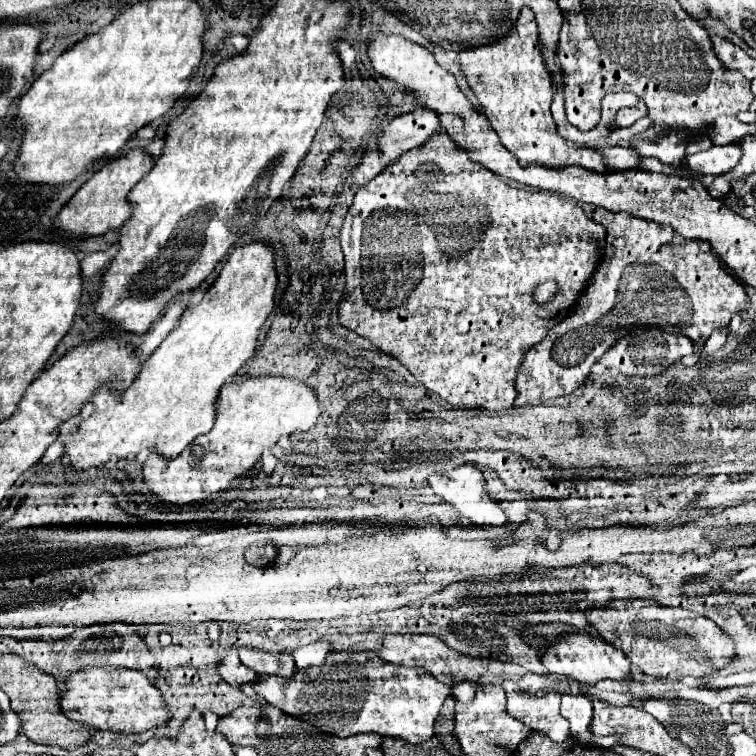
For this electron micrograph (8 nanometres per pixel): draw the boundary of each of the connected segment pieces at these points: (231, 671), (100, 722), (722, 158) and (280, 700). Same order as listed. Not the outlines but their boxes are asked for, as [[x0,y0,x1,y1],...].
[[219,650,257,688],[61,668,171,734],[687,144,741,176],[253,652,451,744]]

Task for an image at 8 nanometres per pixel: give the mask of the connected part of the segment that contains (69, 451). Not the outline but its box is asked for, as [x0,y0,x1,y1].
[59,242,277,470]

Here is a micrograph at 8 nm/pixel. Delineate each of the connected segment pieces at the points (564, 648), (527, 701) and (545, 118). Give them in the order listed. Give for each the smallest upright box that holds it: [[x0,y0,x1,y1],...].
[[543,634,631,686],[505,682,569,744],[459,8,607,172]]

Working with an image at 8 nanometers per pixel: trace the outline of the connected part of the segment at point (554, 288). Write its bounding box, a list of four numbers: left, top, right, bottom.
[533,280,559,306]

